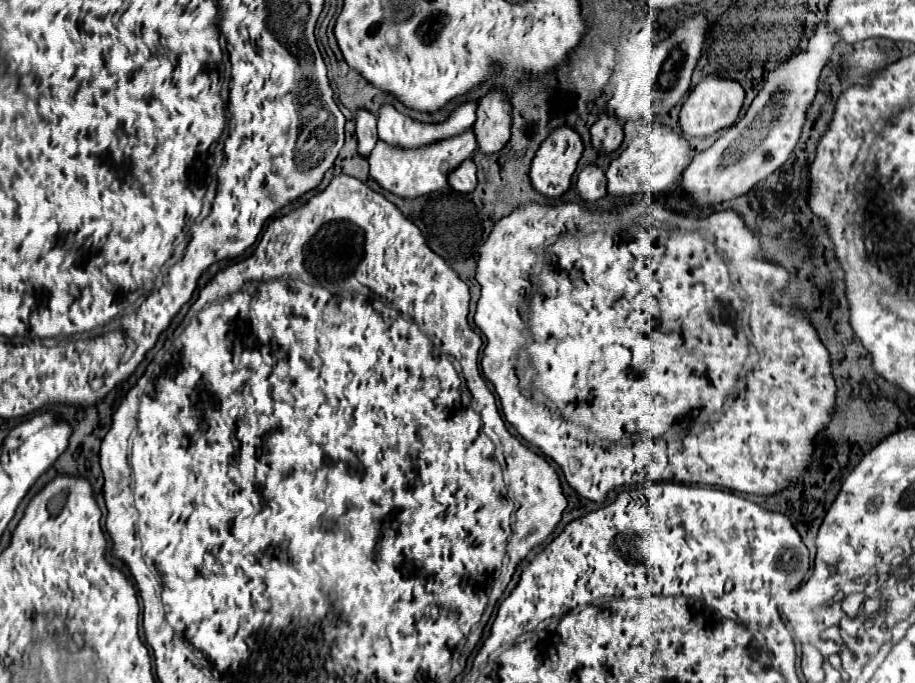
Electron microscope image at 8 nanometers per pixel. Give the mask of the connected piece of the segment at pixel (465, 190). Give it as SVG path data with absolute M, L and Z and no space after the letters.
M465 160L465 164L461 164L461 168L453 170L451 176L449 176L449 186L455 190L455 192L461 192L461 194L469 194L475 190L477 186L477 176L475 176L477 168L473 164L473 160Z

